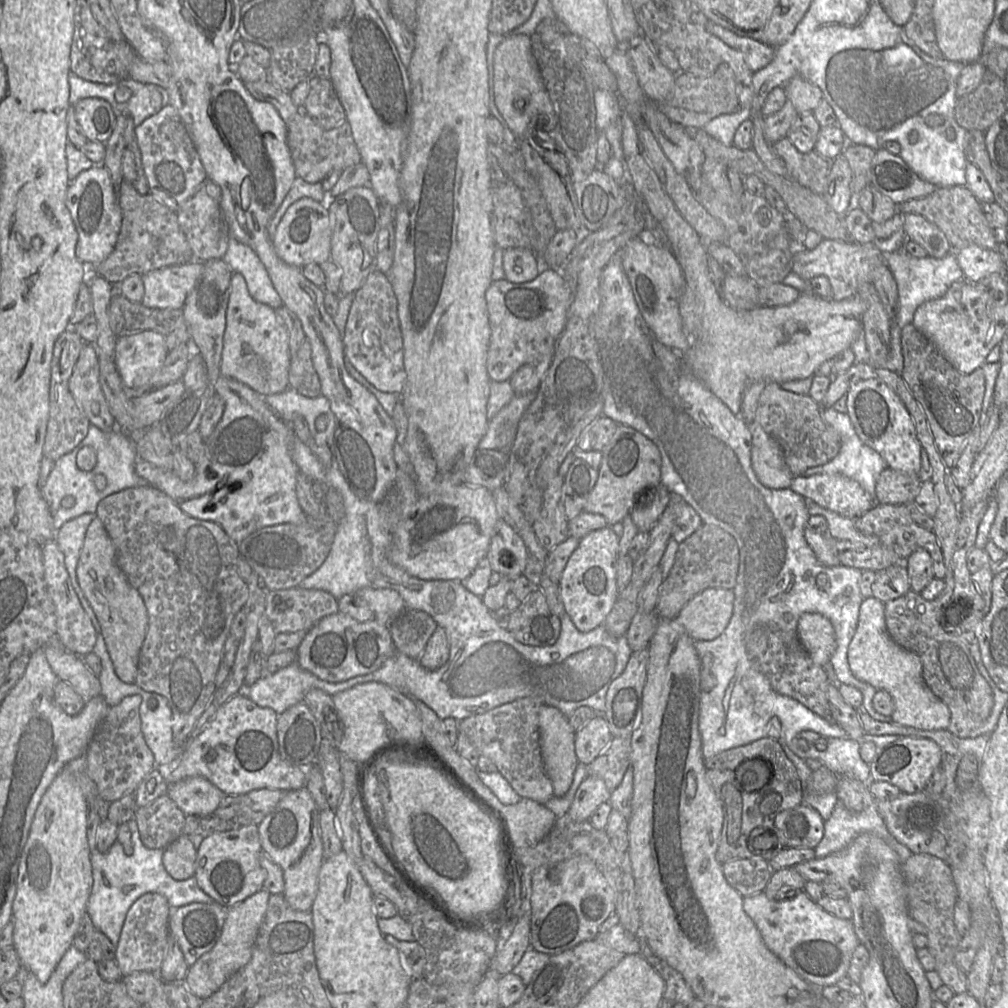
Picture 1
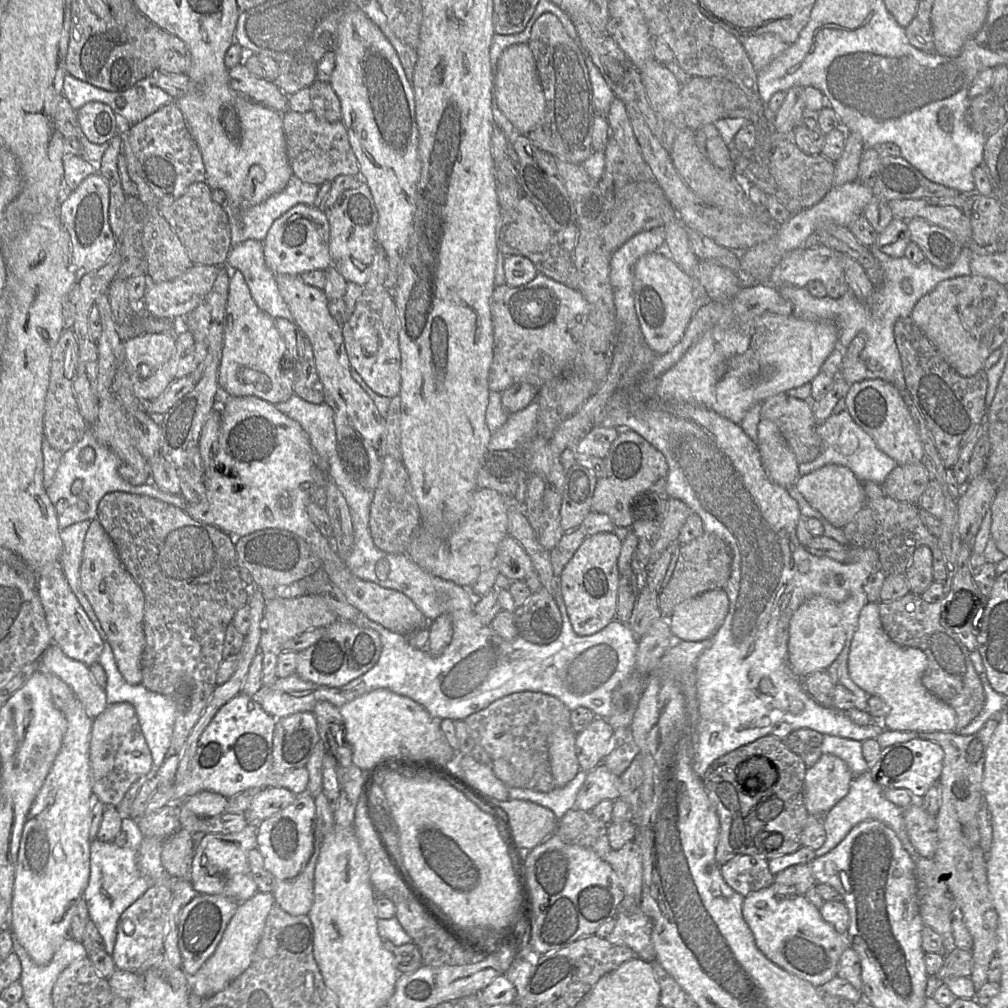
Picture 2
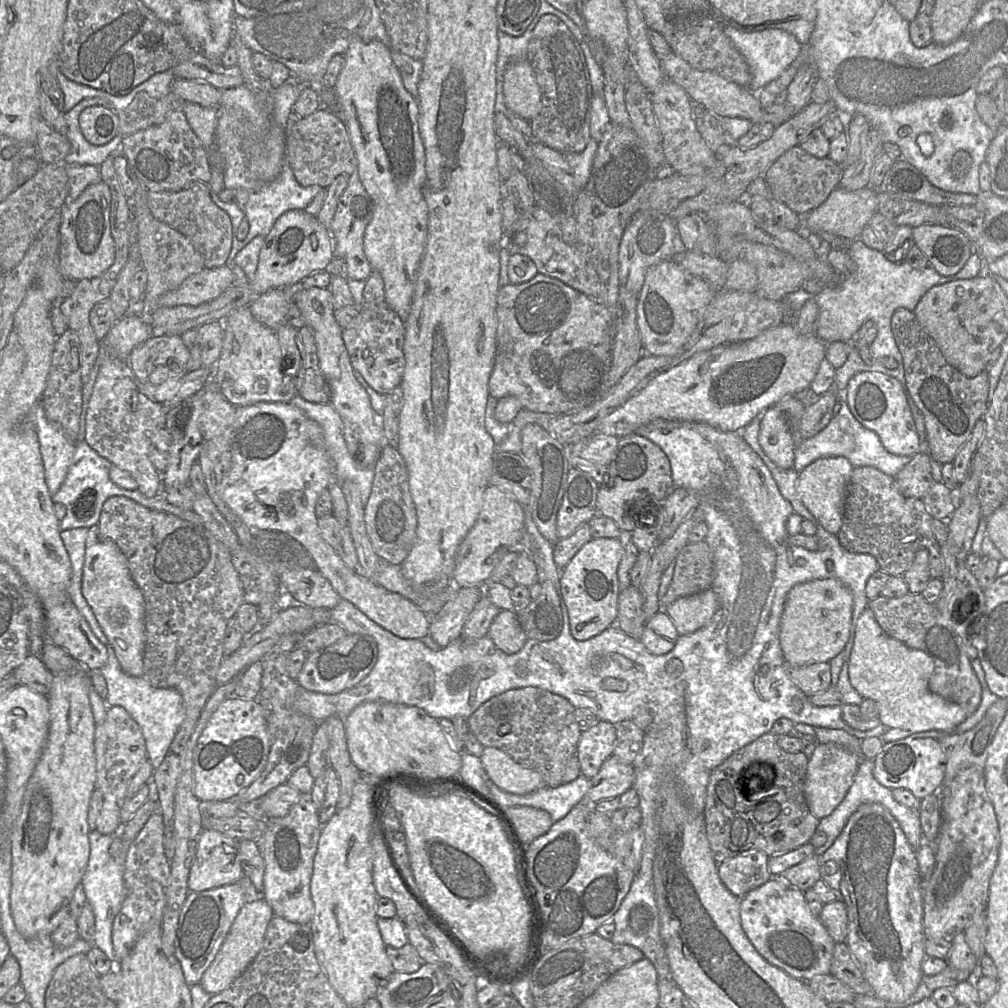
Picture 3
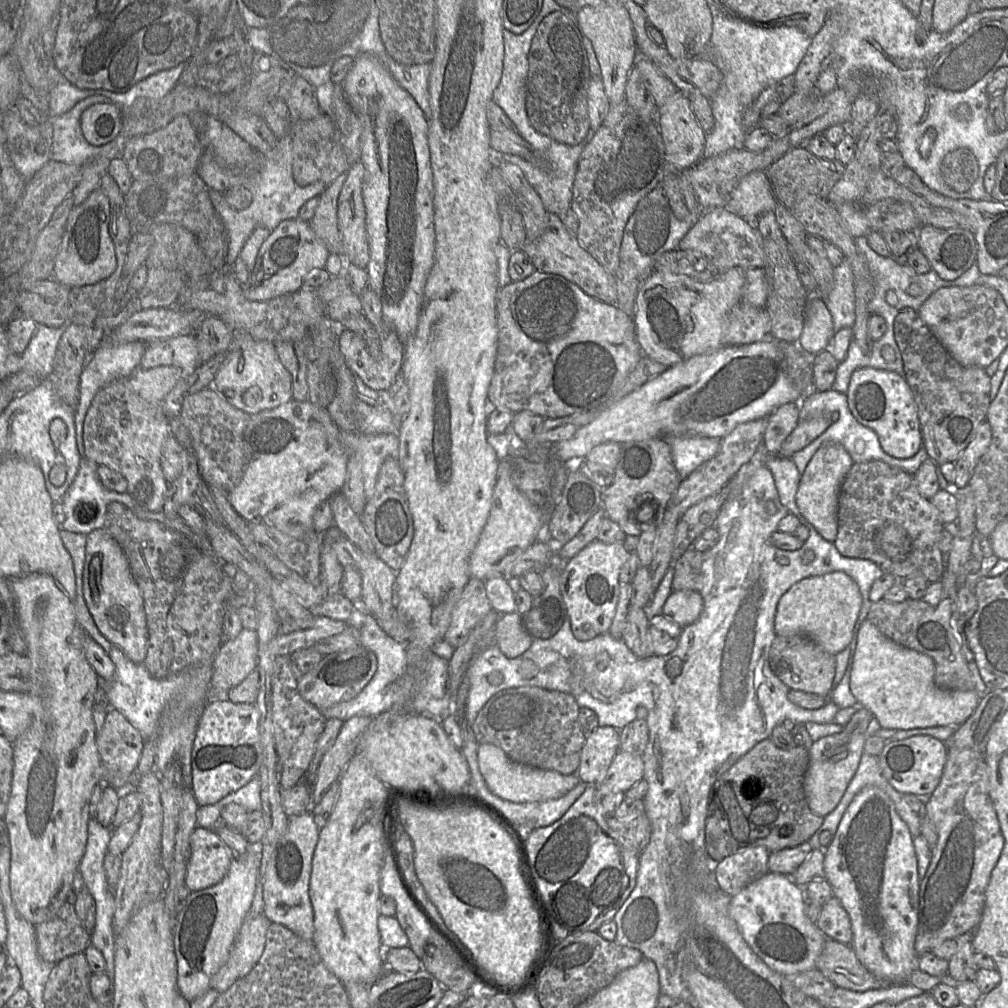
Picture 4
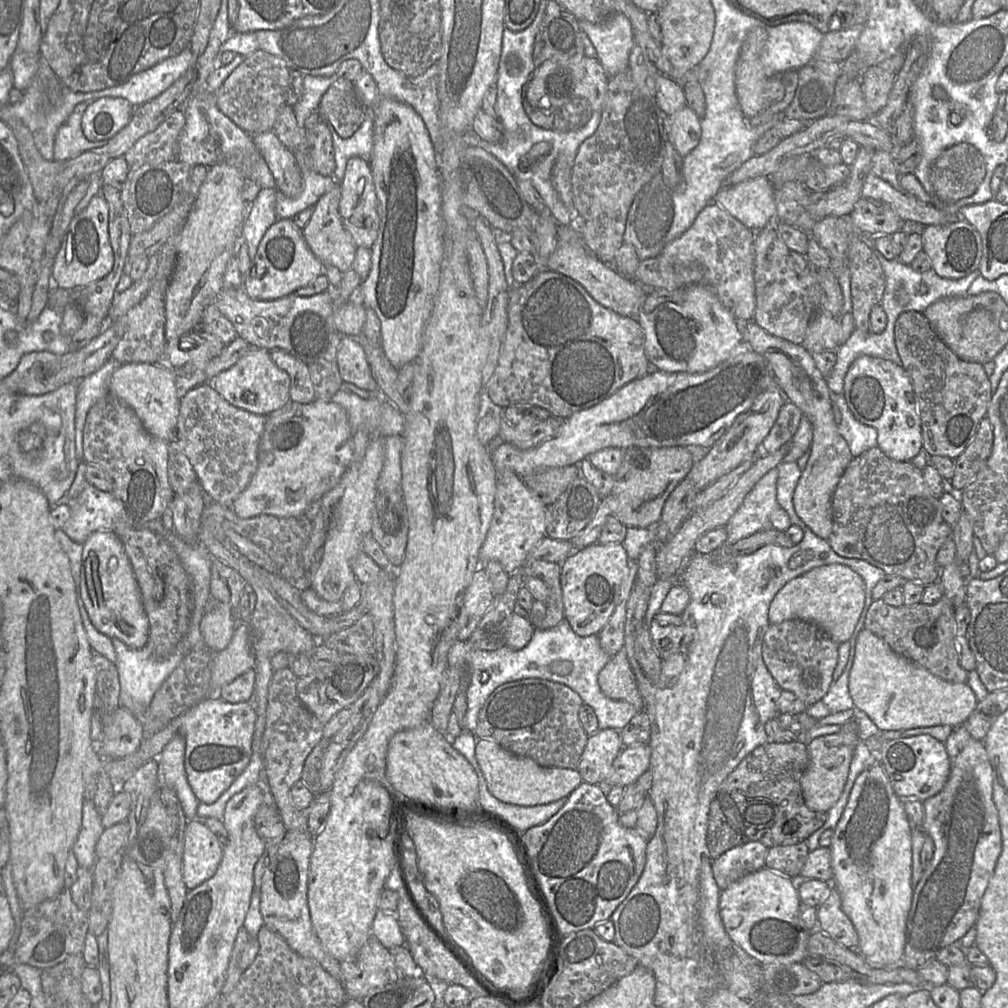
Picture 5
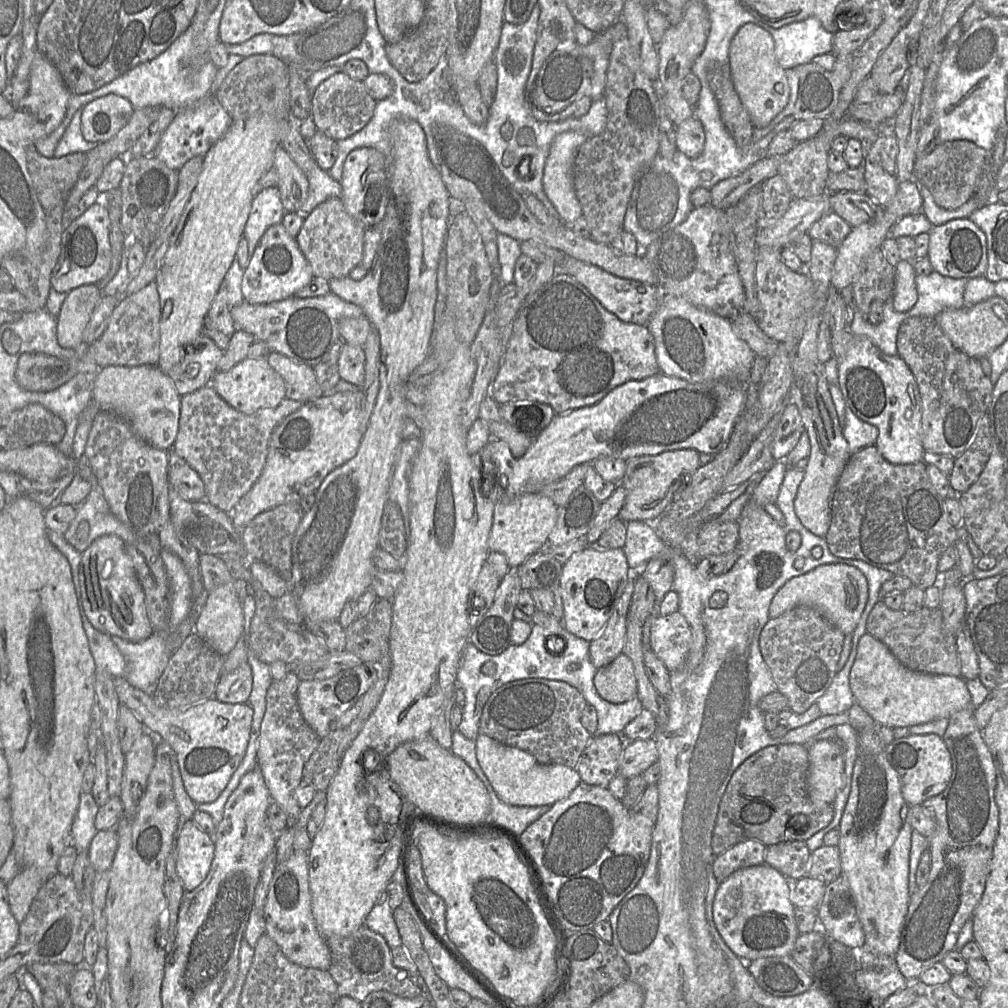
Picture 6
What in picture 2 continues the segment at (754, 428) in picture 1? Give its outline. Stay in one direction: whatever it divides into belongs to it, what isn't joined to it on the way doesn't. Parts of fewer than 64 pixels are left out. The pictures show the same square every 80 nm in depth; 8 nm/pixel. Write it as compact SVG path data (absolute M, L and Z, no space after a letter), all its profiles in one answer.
M768 419L760 420L756 445L769 478L785 488L794 485L800 476L799 463L774 422Z

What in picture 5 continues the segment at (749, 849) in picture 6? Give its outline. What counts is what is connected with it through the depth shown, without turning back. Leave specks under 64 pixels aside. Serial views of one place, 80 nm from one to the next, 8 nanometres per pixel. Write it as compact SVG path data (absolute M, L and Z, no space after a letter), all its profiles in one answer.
M761 842L736 846L712 861L713 876L720 890L765 867L768 848Z

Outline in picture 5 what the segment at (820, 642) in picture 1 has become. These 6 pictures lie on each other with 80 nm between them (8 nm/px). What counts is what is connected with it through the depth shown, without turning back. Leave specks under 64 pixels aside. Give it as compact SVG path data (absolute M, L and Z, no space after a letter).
M830 564L816 567L786 583L772 600L768 618L770 624L800 619L820 627L840 645L849 641L865 604L865 583L850 567Z

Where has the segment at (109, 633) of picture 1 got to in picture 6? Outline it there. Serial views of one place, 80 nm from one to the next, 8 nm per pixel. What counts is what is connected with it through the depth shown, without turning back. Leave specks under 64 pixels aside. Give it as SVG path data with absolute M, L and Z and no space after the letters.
M99 537L82 553L79 583L85 614L95 629L131 642L143 641L154 632L147 615L143 589L126 544L119 537Z

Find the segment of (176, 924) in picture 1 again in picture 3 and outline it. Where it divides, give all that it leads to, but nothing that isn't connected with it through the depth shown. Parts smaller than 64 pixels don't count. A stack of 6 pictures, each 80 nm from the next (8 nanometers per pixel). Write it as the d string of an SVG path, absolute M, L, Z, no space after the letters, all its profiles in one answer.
M243 877L240 881L233 884L201 892L189 892L187 895L179 915L175 937L174 956L180 963L185 981L189 986L200 983L203 974L213 962L218 951L220 950L233 921L235 920L242 906L246 903L246 891L244 887L244 882L246 882L246 879L246 877Z

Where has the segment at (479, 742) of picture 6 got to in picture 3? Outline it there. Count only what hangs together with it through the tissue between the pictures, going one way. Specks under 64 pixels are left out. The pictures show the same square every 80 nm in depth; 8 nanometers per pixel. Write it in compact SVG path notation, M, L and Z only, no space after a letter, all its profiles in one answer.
M485 747L480 760L488 779L502 791L526 795L544 787L540 773L514 761L495 747Z

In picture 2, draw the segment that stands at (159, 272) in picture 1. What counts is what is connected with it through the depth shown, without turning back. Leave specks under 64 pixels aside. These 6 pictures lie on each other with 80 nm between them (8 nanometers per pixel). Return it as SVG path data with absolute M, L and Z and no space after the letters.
M194 265L183 275L171 281L151 283L148 279L143 304L140 305L140 308L157 318L184 319L204 301L219 272L220 266Z

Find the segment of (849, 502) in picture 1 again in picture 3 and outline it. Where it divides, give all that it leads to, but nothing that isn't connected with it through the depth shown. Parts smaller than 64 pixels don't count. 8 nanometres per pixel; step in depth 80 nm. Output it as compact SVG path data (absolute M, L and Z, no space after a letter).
M829 456L813 461L798 476L797 492L802 502L818 523L834 535L841 529L847 485L853 468L845 457Z

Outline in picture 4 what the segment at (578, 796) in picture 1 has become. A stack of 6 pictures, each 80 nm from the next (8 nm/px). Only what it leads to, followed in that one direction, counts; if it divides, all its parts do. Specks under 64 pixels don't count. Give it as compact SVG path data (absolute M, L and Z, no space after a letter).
M618 751L603 778L594 784L600 797L625 793L643 778L644 762L640 755Z

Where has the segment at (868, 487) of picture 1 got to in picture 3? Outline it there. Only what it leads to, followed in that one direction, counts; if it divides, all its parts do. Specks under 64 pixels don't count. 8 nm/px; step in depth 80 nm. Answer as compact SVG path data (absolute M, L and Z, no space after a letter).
M839 393L841 409L833 416L828 425L812 438L799 442L795 448L794 469L799 474L813 461L829 456L841 456L849 460L853 467L870 466L888 476L896 474L910 461L911 457L889 453L881 444L878 436L862 426L852 415L843 393Z

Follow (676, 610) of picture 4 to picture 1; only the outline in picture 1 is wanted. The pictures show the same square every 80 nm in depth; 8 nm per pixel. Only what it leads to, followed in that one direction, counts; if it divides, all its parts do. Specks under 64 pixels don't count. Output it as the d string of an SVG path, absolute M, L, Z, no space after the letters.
M707 588L692 598L675 619L694 641L713 640L729 624L734 598L733 590Z

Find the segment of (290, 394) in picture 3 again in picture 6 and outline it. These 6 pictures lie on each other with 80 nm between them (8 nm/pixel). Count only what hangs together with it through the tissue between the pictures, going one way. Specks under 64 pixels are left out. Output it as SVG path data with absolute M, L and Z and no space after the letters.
M267 357L248 358L225 372L217 372L211 385L231 407L246 415L277 407L286 398L283 378L269 365Z

